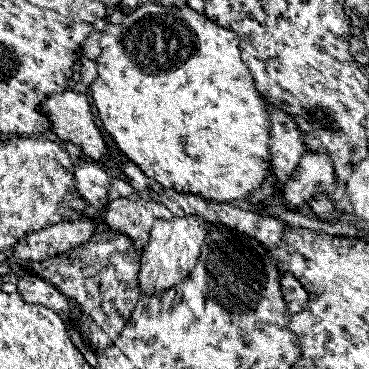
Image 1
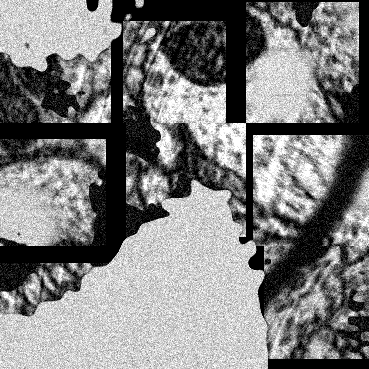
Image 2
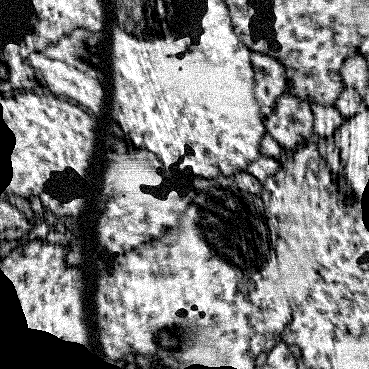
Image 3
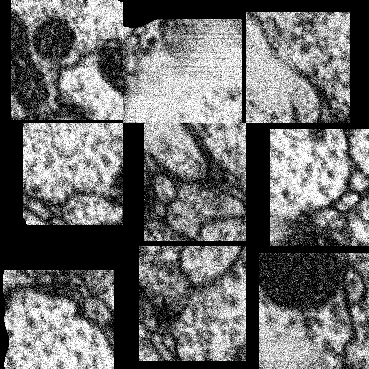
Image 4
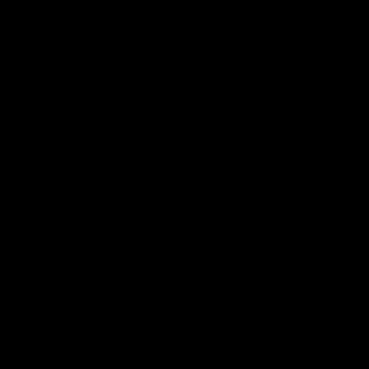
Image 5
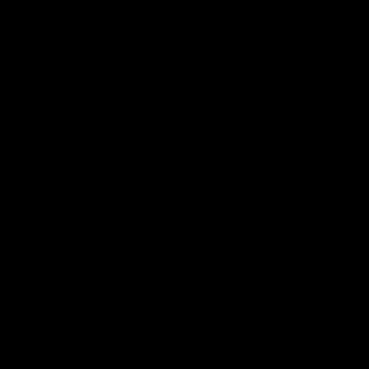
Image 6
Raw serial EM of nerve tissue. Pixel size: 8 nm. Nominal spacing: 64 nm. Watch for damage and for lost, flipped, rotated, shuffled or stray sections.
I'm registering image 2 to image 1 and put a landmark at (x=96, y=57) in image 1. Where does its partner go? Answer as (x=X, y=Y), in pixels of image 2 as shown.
(x=146, y=64)

